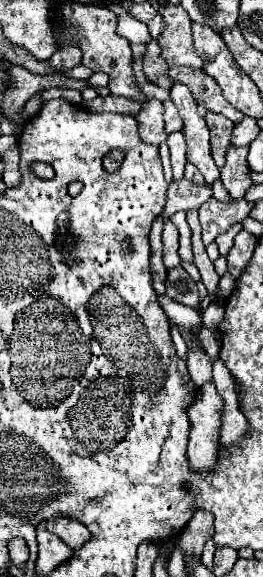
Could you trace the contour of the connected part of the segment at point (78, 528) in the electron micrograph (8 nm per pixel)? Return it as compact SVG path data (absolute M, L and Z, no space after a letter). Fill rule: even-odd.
M56 518L56 520L48 520L46 530L56 534L62 542L66 542L70 548L80 548L80 544L86 544L90 532L84 524L72 520L72 518Z

